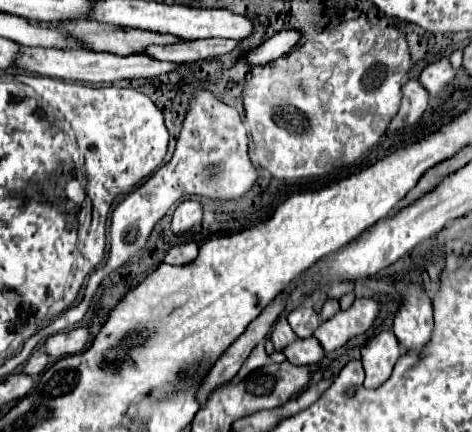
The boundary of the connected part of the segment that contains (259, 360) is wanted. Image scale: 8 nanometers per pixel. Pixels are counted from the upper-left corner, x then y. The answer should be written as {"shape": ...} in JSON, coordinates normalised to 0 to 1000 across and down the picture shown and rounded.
{"shape":[[[551,794],[547,803],[538,803],[538,813],[530,817],[530,826],[517,836],[517,845],[508,850],[504,868],[492,877],[492,887],[496,887],[496,891],[508,887],[525,863],[534,863],[534,859],[547,854],[547,850],[559,850],[564,840],[568,840],[568,822],[564,822],[564,813],[559,813],[559,794]]]}

